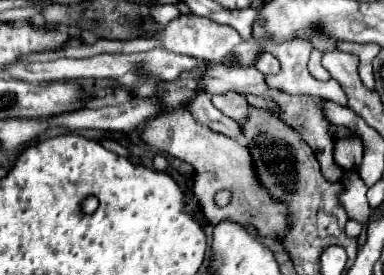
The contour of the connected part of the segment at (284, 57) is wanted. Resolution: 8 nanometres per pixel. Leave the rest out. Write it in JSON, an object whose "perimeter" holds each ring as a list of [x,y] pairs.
{"perimeter":[[[288,39],[282,43],[264,41],[262,45],[280,63],[286,63],[286,73],[282,71],[278,75],[266,75],[266,83],[270,87],[290,95],[320,95],[342,107],[344,105],[348,107],[348,97],[344,89],[340,89],[340,83],[336,79],[318,81],[308,73],[306,63],[308,63],[312,45],[306,39]]]}

